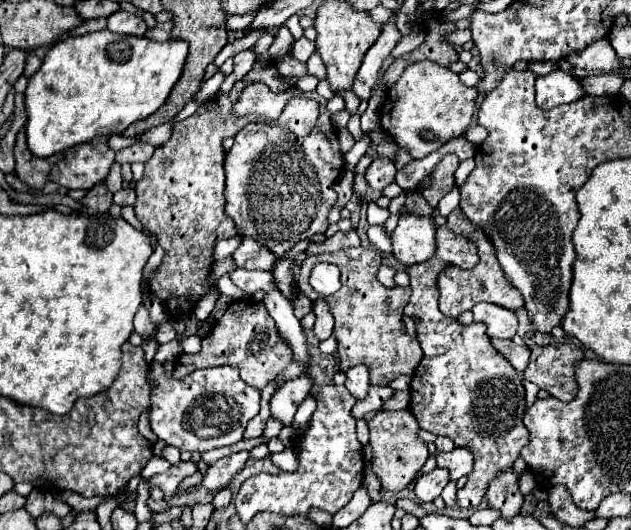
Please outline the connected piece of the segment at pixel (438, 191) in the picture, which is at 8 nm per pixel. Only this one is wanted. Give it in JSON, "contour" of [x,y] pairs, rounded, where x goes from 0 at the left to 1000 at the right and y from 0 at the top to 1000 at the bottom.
{"contour":[[[705,292],[705,296],[693,308],[693,315],[689,315],[683,345],[664,357],[667,368],[674,372],[674,379],[677,379],[683,391],[693,391],[693,383],[699,379],[699,372],[708,368],[708,364],[721,353],[721,334],[718,334],[718,326],[721,326],[724,311],[727,311],[724,292]]]}

